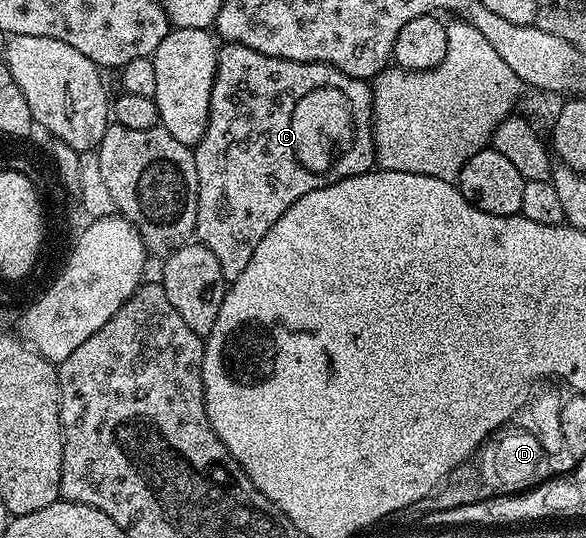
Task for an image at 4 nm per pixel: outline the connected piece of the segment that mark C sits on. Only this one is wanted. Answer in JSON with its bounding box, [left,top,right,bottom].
[193,43,375,282]

